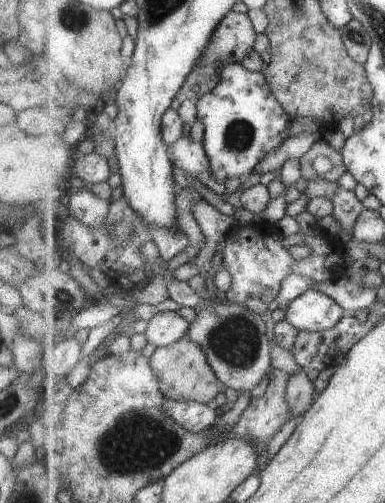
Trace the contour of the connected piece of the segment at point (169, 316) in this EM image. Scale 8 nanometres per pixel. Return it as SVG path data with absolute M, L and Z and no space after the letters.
M162 311L148 322L146 337L157 347L167 347L189 334L191 324L177 311Z

